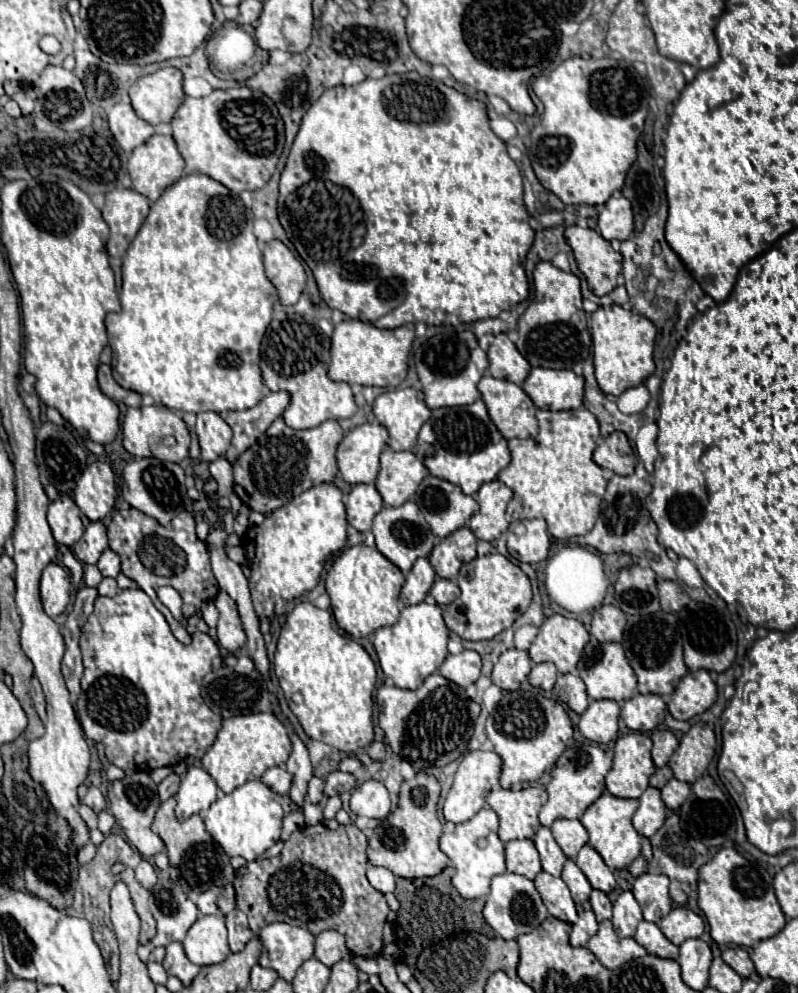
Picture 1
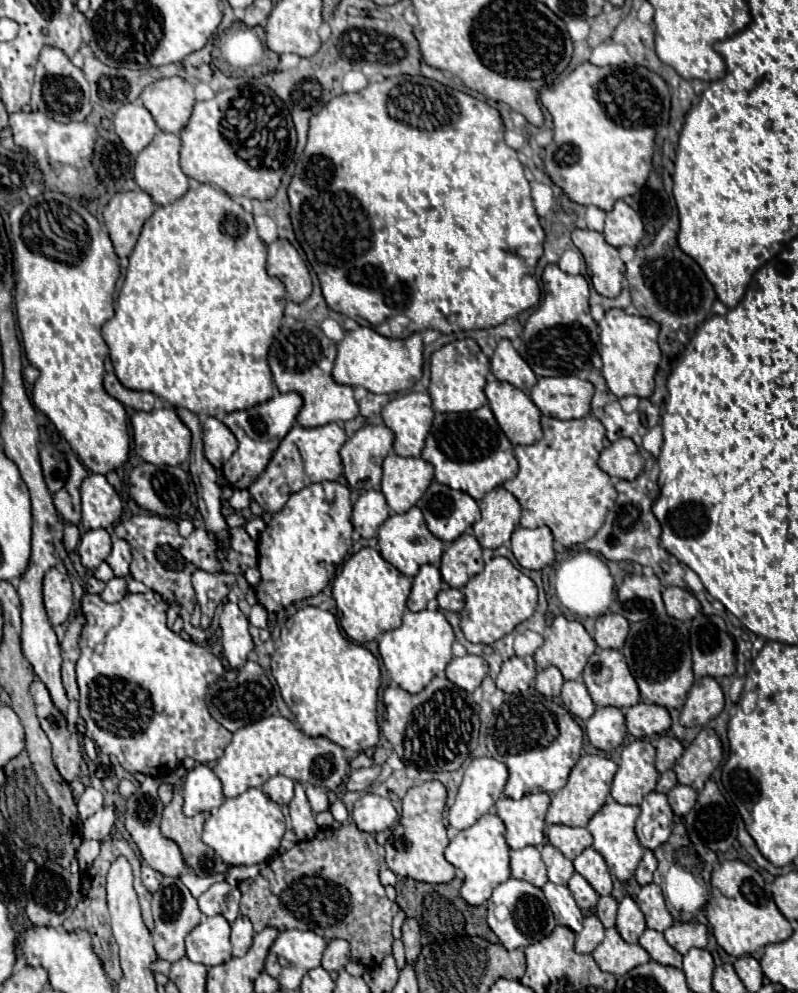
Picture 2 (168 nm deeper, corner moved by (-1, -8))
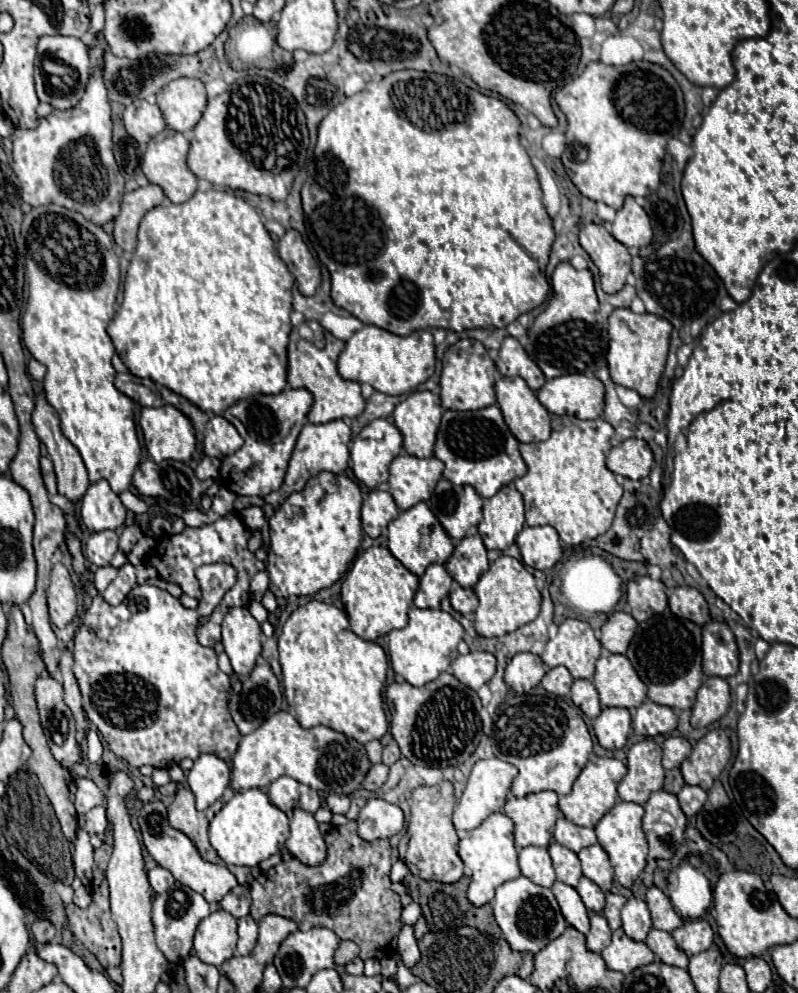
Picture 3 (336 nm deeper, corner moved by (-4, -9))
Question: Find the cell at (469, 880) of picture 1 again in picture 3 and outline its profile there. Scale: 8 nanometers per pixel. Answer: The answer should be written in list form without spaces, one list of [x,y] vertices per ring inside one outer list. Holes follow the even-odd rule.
[[[494,813],[480,827],[470,831],[456,830],[456,833],[460,841],[458,855],[464,861],[464,865],[472,871],[472,881],[468,887],[468,899],[476,907],[482,907],[494,899],[494,891],[502,883],[512,881],[520,875],[516,849],[514,849],[514,835],[512,835],[514,823],[504,813]]]

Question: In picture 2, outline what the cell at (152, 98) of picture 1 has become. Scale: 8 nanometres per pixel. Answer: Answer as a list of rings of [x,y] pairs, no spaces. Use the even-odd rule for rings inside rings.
[[[179,76],[161,78],[143,90],[141,102],[161,130],[179,134],[191,118],[195,92],[193,86]]]

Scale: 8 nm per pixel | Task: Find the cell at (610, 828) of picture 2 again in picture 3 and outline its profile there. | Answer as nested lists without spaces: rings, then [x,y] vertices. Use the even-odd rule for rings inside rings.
[[[620,801],[616,803],[600,821],[598,825],[594,827],[596,829],[596,837],[598,837],[598,843],[604,847],[604,851],[608,853],[610,857],[610,863],[614,867],[614,875],[618,879],[620,885],[624,887],[632,887],[632,883],[638,879],[640,871],[644,869],[646,865],[646,855],[648,855],[648,843],[646,843],[646,837],[642,833],[642,815],[644,815],[644,809],[636,803],[626,803],[626,801]]]

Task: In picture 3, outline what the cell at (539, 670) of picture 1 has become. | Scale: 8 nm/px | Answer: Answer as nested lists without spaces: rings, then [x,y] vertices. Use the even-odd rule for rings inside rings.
[[[554,667],[554,669],[548,669],[544,679],[542,679],[542,687],[552,693],[552,695],[558,695],[558,697],[568,697],[570,693],[570,685],[572,685],[572,675],[568,673],[566,667]]]

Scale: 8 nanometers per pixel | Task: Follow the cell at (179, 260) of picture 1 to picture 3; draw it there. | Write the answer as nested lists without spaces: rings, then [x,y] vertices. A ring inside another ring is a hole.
[[[196,191],[186,203],[180,205],[158,205],[150,209],[138,229],[138,245],[130,259],[130,267],[126,273],[124,283],[124,299],[122,307],[114,315],[114,319],[108,325],[108,335],[116,347],[116,353],[128,367],[128,371],[140,379],[152,379],[154,383],[168,387],[170,391],[182,395],[192,405],[200,407],[204,413],[210,415],[222,415],[228,407],[238,403],[240,399],[248,399],[252,395],[278,395],[286,387],[286,345],[290,335],[290,311],[292,311],[292,285],[294,277],[284,265],[284,261],[276,255],[274,241],[270,239],[266,227],[262,225],[262,219],[258,211],[248,205],[242,197],[234,195],[232,191]]]

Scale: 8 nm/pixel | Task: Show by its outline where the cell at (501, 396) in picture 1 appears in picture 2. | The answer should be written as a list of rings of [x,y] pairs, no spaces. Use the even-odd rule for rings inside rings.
[[[493,380],[493,382],[489,382],[485,386],[485,394],[489,398],[489,406],[491,406],[491,410],[493,410],[495,418],[497,418],[497,422],[499,422],[501,430],[505,432],[505,436],[509,438],[509,442],[513,446],[517,446],[517,444],[533,444],[533,442],[537,442],[537,440],[543,438],[543,430],[541,430],[541,422],[539,422],[541,412],[531,402],[531,398],[525,396],[519,388],[515,388],[509,382]]]

